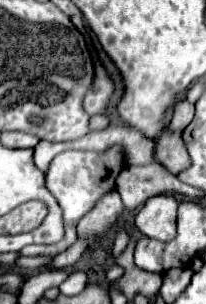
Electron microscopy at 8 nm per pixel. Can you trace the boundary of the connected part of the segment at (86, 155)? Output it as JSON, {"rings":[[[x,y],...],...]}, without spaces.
{"rings":[[[115,146],[111,150],[107,150],[105,154],[95,154],[95,152],[61,152],[59,156],[53,158],[47,174],[45,174],[45,186],[47,190],[57,198],[61,210],[63,210],[63,218],[65,218],[65,238],[59,244],[33,244],[33,246],[25,246],[21,250],[23,256],[39,256],[39,254],[59,254],[63,250],[67,250],[75,240],[77,240],[77,232],[75,226],[81,220],[81,216],[85,212],[89,212],[95,202],[107,192],[111,190],[111,186],[115,184],[117,174],[123,168],[123,160],[121,160],[121,150]]]}

